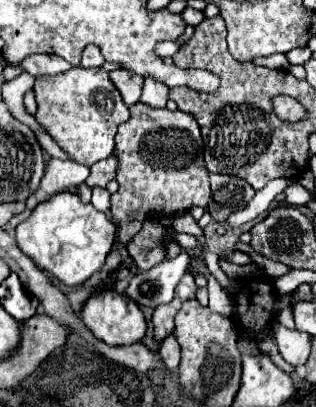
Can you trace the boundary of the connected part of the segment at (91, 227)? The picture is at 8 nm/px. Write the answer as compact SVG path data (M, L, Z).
M62 191L50 201L40 203L32 215L16 227L18 247L46 273L58 277L64 285L82 285L94 273L102 271L106 255L114 243L114 225L90 203L84 205L78 195Z

